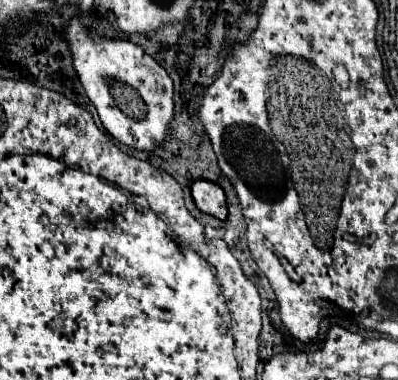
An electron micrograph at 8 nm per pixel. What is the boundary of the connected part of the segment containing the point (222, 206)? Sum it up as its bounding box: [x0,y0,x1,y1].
[191,179,227,221]

